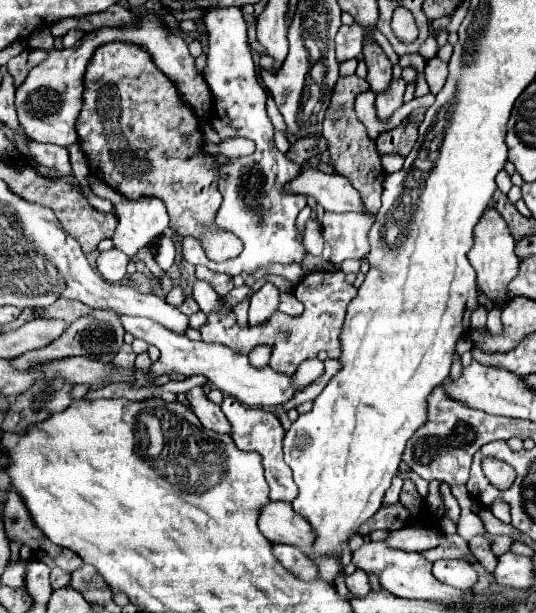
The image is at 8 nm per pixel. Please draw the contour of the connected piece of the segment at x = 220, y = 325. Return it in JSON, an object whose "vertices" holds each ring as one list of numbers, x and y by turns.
{"vertices":[[315,271,305,275,305,279,297,285,295,297,305,305,303,315,299,317,289,317,285,313,273,313,269,321,261,325,247,325,239,327,237,317,233,311,213,311,207,315,205,325,199,329,203,341,215,341,215,343,225,343,227,347,233,347,235,351,249,353,257,345,269,345,273,349,273,369,281,373,295,373,299,363,305,359,317,357,319,351,327,351,329,359,339,359,341,355,341,341,339,333,343,327,343,319,347,313,347,305,351,299,355,299,357,289,345,281,345,273,337,271]]}

